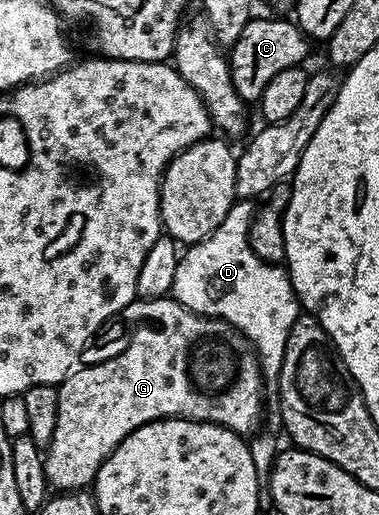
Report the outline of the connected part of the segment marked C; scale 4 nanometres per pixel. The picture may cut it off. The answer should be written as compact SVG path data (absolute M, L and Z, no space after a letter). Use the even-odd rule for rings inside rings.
M254 16L252 21L243 27L239 39L228 50L229 70L235 83L235 91L246 103L260 102L263 87L279 75L279 71L287 71L287 67L298 67L301 60L309 53L310 38L292 20L280 21L277 17Z

